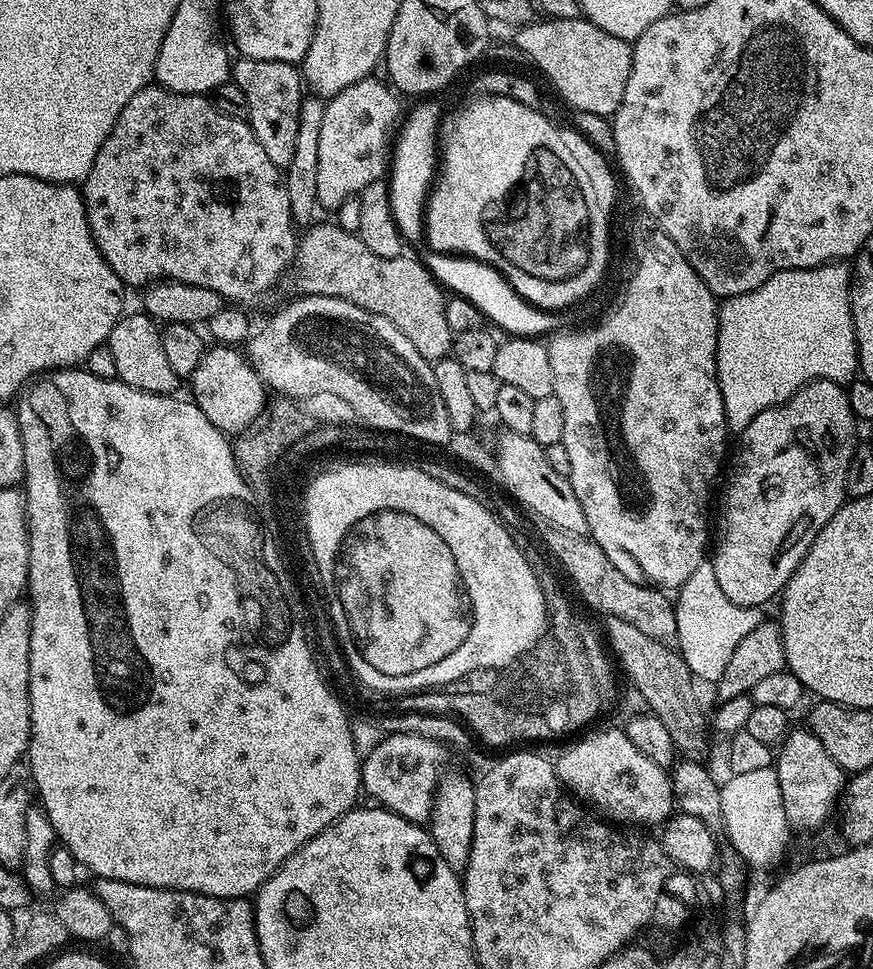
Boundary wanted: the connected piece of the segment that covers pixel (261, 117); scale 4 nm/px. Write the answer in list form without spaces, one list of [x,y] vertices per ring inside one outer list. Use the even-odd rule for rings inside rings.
[[[237,59],[231,65],[231,83],[237,84],[245,95],[247,121],[254,138],[266,150],[270,162],[281,170],[290,166],[294,145],[298,138],[298,114],[302,99],[302,72],[297,65],[269,60]],[[238,61],[238,62],[237,62]]]

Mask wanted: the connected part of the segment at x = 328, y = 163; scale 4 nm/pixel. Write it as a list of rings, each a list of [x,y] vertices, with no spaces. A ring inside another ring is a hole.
[[[375,75],[362,78],[354,82],[354,86],[346,86],[346,90],[331,97],[324,105],[322,126],[318,130],[318,184],[316,186],[316,203],[321,209],[340,208],[342,202],[346,202],[352,196],[359,196],[362,189],[370,186],[370,182],[381,179],[389,167],[390,133],[397,127],[398,117],[401,115],[400,104],[396,101],[397,93],[383,79],[382,81],[376,79]]]

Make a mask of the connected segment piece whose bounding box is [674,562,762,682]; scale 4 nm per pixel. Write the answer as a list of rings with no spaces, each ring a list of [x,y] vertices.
[[[705,562],[686,578],[686,582],[675,593],[674,607],[678,622],[678,651],[686,662],[693,677],[697,681],[712,680],[718,682],[722,678],[722,670],[726,670],[726,662],[734,655],[738,642],[754,630],[762,619],[760,608],[738,606],[722,594],[722,586],[718,586],[718,577],[714,574],[711,562]]]

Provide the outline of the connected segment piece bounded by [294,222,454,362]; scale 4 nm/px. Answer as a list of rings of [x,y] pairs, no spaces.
[[[316,222],[305,232],[299,237],[294,261],[297,293],[342,298],[394,322],[410,338],[410,346],[430,362],[443,360],[451,353],[454,334],[446,322],[446,292],[423,259],[415,260],[407,254],[378,258],[359,234],[342,230],[335,222]]]

